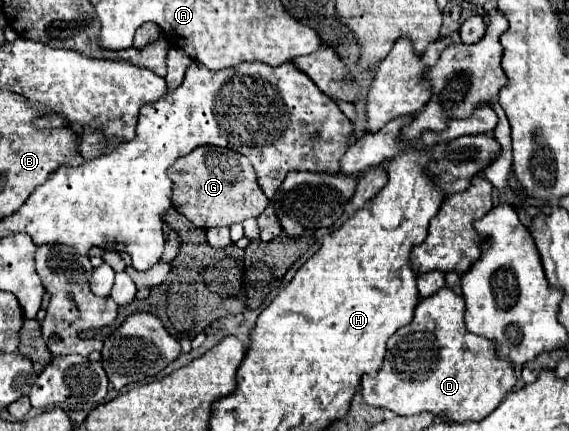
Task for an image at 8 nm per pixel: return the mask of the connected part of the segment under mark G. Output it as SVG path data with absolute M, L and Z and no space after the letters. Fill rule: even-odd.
M217 146L195 148L187 156L177 158L173 166L169 166L169 178L173 182L173 206L175 206L175 210L181 212L197 228L231 226L231 224L243 222L247 218L259 218L259 214L269 204L267 196L263 194L263 190L257 182L257 174L255 174L251 162L243 154L237 154L229 148L217 148Z

